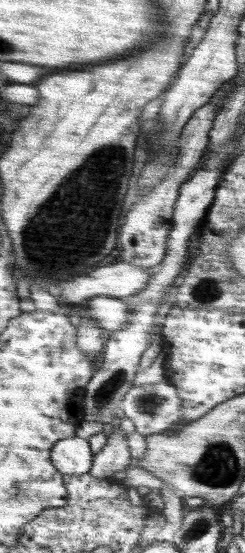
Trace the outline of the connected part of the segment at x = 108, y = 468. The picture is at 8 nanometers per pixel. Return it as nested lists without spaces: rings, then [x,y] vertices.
[[[118,424],[112,428],[106,444],[92,458],[92,468],[88,474],[96,479],[110,479],[113,473],[130,467],[132,455],[128,447],[128,435],[120,429]]]

